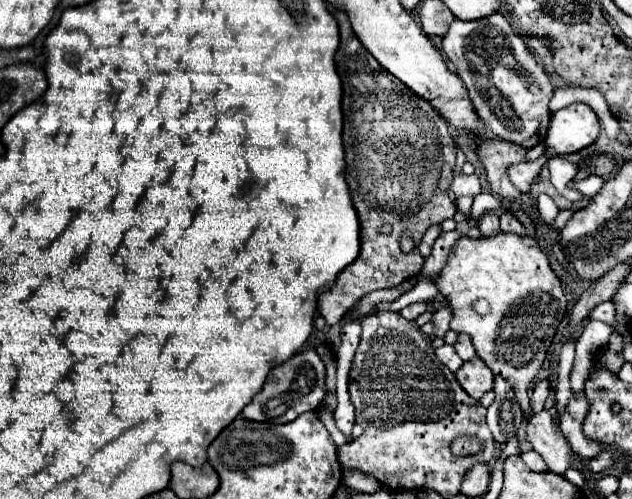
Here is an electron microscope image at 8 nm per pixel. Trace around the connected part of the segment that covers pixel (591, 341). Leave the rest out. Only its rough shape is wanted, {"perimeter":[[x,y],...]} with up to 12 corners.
{"perimeter":[[590,320],[576,341],[570,373],[574,395],[584,393],[592,353],[608,343],[612,327]]}

